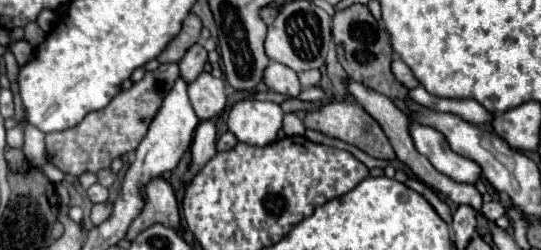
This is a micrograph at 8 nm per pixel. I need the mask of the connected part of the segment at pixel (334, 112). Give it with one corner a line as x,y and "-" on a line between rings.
328,103
328,105
322,105
314,111
306,111
306,117
304,117
304,127
306,129
316,129
328,137
336,137
336,139
342,139
358,149
362,149
364,153
376,157
376,159
394,159
394,149
390,147
384,131
380,129
380,125
358,105
358,103

